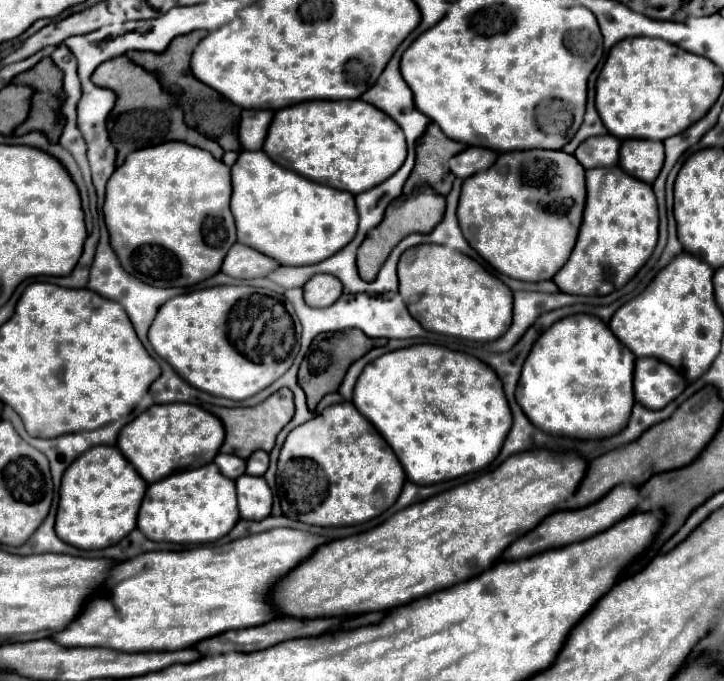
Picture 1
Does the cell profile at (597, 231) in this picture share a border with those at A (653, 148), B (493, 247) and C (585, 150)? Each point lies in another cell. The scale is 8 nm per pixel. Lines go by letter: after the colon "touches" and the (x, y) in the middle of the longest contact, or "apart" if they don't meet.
A: touches (633, 176)
B: touches (580, 225)
C: touches (601, 167)

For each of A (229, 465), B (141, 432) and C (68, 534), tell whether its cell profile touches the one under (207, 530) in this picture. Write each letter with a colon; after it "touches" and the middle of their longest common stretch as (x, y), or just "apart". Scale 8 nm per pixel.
A: touches (221, 472)
B: touches (180, 471)
C: touches (140, 505)

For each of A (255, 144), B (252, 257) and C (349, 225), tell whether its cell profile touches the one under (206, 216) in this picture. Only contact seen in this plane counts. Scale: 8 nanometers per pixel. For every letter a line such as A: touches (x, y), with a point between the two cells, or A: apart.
A: apart
B: touches (226, 255)
C: touches (229, 205)

